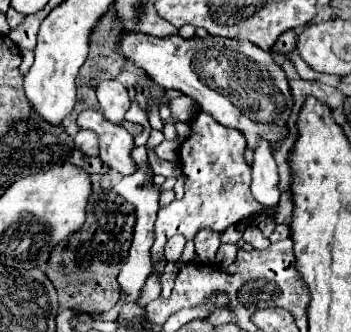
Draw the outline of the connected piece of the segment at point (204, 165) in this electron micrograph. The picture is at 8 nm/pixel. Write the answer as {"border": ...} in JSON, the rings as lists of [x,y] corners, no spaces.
{"border":[[[198,114],[190,122],[190,126],[192,126],[192,136],[188,140],[184,140],[182,146],[180,146],[180,164],[182,164],[182,172],[184,172],[184,178],[186,178],[186,194],[180,202],[170,202],[168,206],[164,206],[158,212],[156,240],[154,240],[154,246],[152,246],[152,260],[154,262],[160,262],[162,246],[174,234],[184,234],[190,240],[190,238],[194,238],[194,234],[200,228],[212,228],[216,232],[222,232],[230,224],[248,220],[248,218],[252,218],[252,216],[256,216],[258,212],[264,210],[264,206],[260,206],[260,202],[256,202],[250,194],[250,166],[244,162],[244,148],[246,148],[244,136],[240,132],[212,120],[212,116],[208,116],[208,114]]]}

